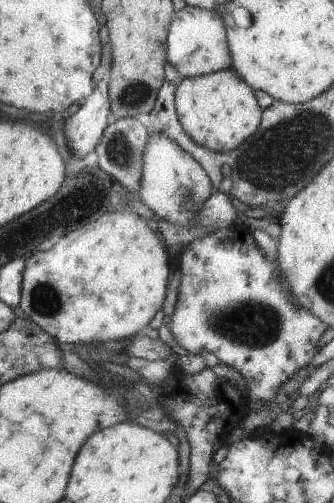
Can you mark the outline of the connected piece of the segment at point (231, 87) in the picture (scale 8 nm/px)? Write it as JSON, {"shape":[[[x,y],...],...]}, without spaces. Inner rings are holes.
{"shape":[[[231,68],[182,79],[174,91],[174,106],[182,131],[208,151],[226,154],[236,149],[258,129],[262,110],[254,93]]]}

